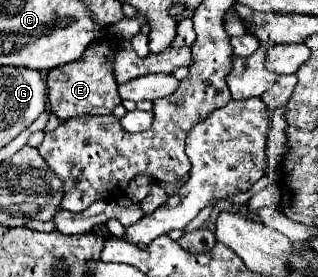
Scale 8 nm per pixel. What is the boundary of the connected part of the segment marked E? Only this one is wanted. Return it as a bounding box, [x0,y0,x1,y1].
[47,39,121,120]

